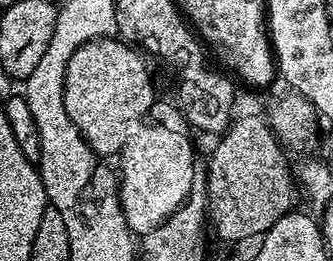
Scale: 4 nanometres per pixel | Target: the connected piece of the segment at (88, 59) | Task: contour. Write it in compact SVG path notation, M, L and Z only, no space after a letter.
M108 37L106 39L94 39L93 42L86 42L85 45L79 46L69 59L66 65L65 73L65 89L63 90L63 98L65 102L65 111L69 114L69 119L77 125L77 129L81 132L82 137L91 147L96 156L111 157L121 153L121 181L119 183L119 196L117 202L123 211L126 224L129 225L133 235L142 237L148 235L153 229L159 228L165 220L168 219L177 209L183 207L188 197L194 191L195 183L195 151L192 141L181 131L177 129L169 129L167 127L144 127L143 119L155 103L155 83L153 75L149 67L150 60L132 44L125 42L117 37Z

